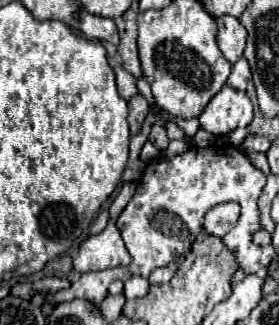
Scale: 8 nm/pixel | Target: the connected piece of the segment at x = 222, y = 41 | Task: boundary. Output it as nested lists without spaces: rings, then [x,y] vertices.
[[[218,17],[218,47],[230,63],[236,63],[242,57],[246,47],[246,31],[236,17]]]

